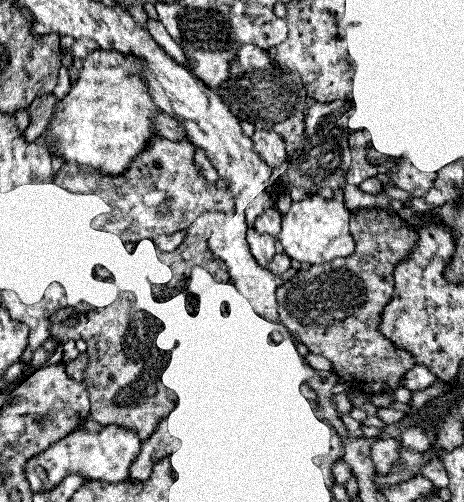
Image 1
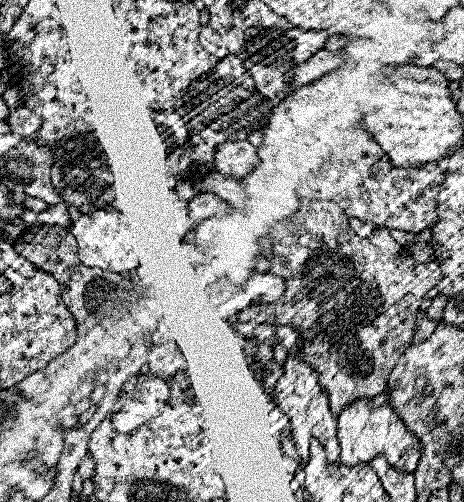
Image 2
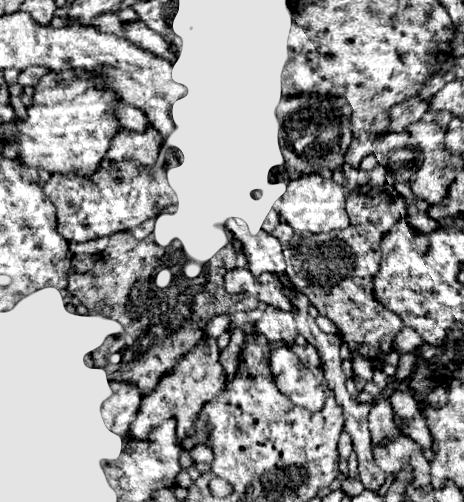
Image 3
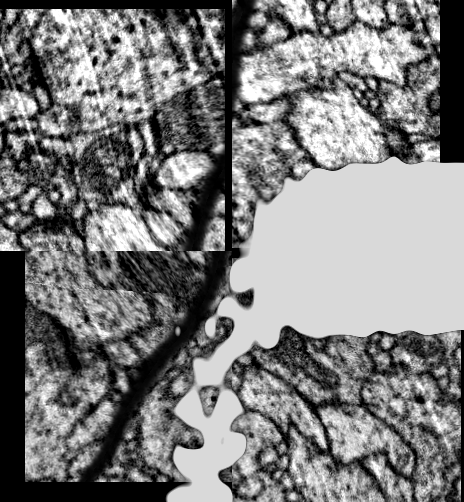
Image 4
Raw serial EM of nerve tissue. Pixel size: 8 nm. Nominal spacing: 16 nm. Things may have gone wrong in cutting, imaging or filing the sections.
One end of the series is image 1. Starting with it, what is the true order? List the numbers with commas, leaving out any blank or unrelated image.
1, 2, 3, 4

